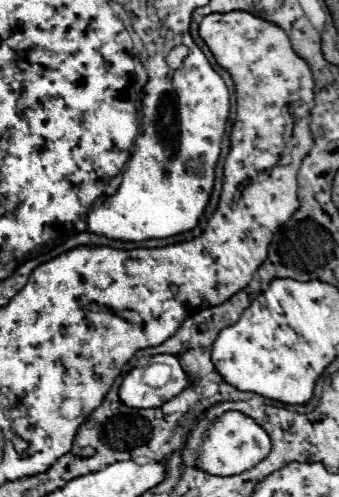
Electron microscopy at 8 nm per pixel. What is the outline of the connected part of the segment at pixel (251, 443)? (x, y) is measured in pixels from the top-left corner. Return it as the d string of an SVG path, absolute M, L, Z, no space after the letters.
M229 411L211 425L199 453L199 469L211 475L223 475L223 477L237 475L241 471L251 469L259 461L263 461L269 455L269 451L271 451L269 435L251 417L237 411Z

